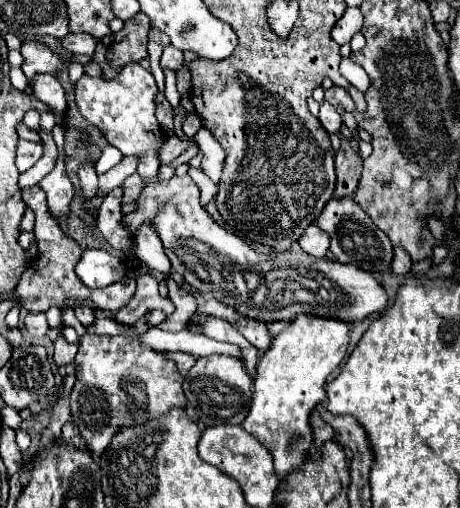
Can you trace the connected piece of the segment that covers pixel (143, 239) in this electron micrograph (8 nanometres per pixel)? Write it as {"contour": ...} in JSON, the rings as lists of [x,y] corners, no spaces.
{"contour":[[[144,227],[136,235],[136,257],[144,261],[152,271],[160,273],[164,277],[164,283],[170,279],[170,259],[166,257],[162,243],[158,241],[156,231],[150,231],[150,227]]]}

